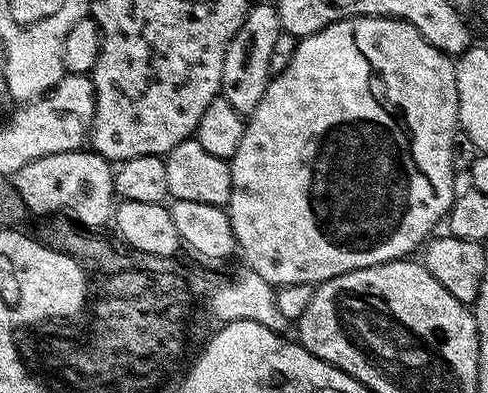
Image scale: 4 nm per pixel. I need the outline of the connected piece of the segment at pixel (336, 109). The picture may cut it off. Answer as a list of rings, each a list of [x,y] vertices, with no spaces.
[[[347,17],[322,27],[322,31],[314,31],[314,35],[299,38],[294,59],[290,59],[290,67],[269,80],[258,107],[247,118],[238,151],[230,159],[232,190],[226,208],[236,236],[239,256],[244,256],[247,268],[267,281],[269,286],[315,287],[321,281],[329,281],[350,271],[415,254],[412,252],[416,248],[419,250],[429,240],[433,232],[431,229],[447,218],[448,208],[452,206],[454,174],[450,167],[450,139],[454,139],[459,123],[458,83],[453,58],[438,51],[438,47],[426,43],[418,27],[393,17]]]

